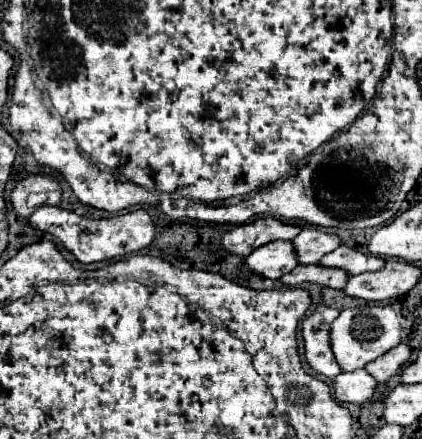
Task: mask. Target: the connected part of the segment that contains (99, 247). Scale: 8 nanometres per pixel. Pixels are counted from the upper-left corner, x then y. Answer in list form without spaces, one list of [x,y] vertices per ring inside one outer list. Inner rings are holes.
[[[40,206],[32,216],[26,220],[32,228],[52,234],[60,240],[60,244],[74,254],[80,264],[94,264],[104,260],[114,260],[120,256],[130,256],[142,248],[146,248],[154,240],[154,224],[146,210],[132,210],[120,216],[92,220],[86,216],[78,216],[70,210],[58,206]]]

